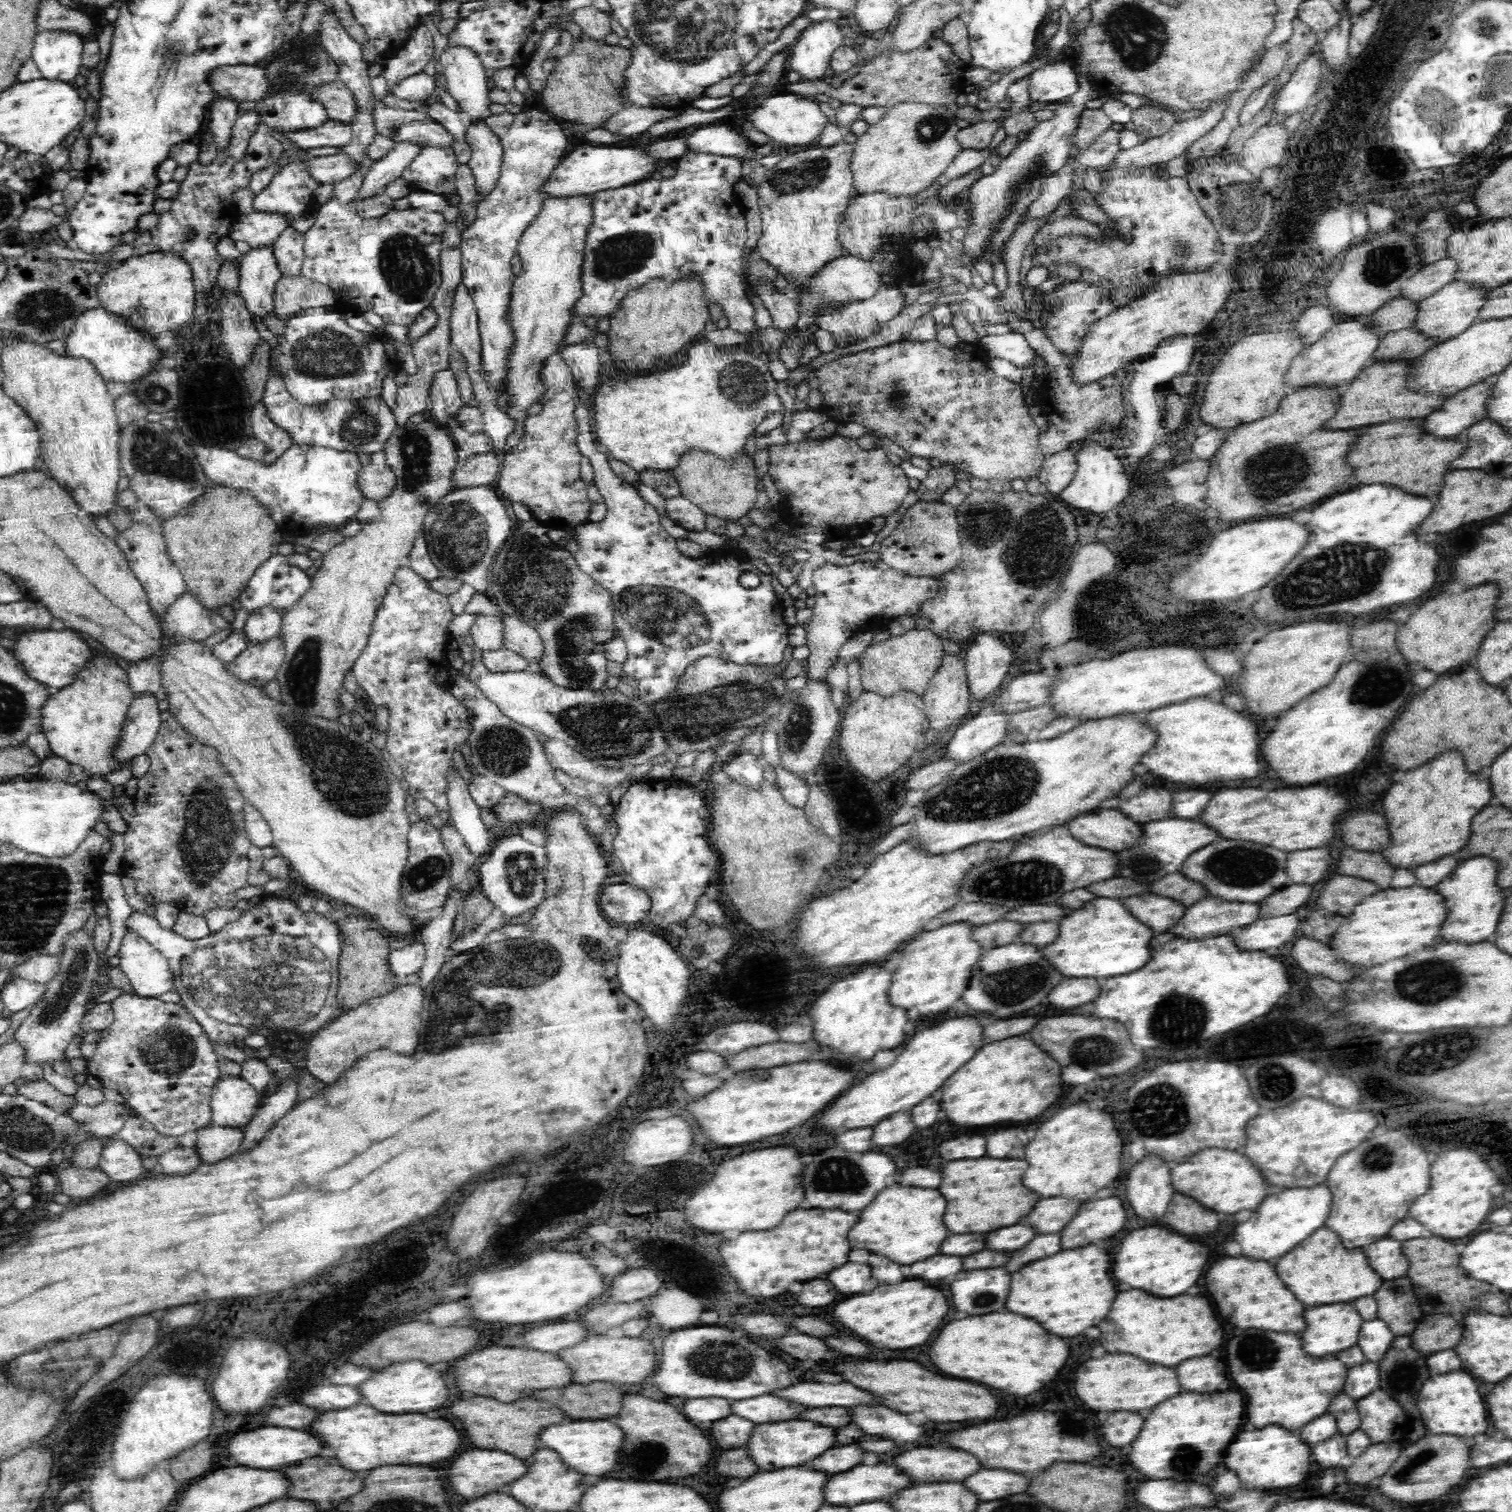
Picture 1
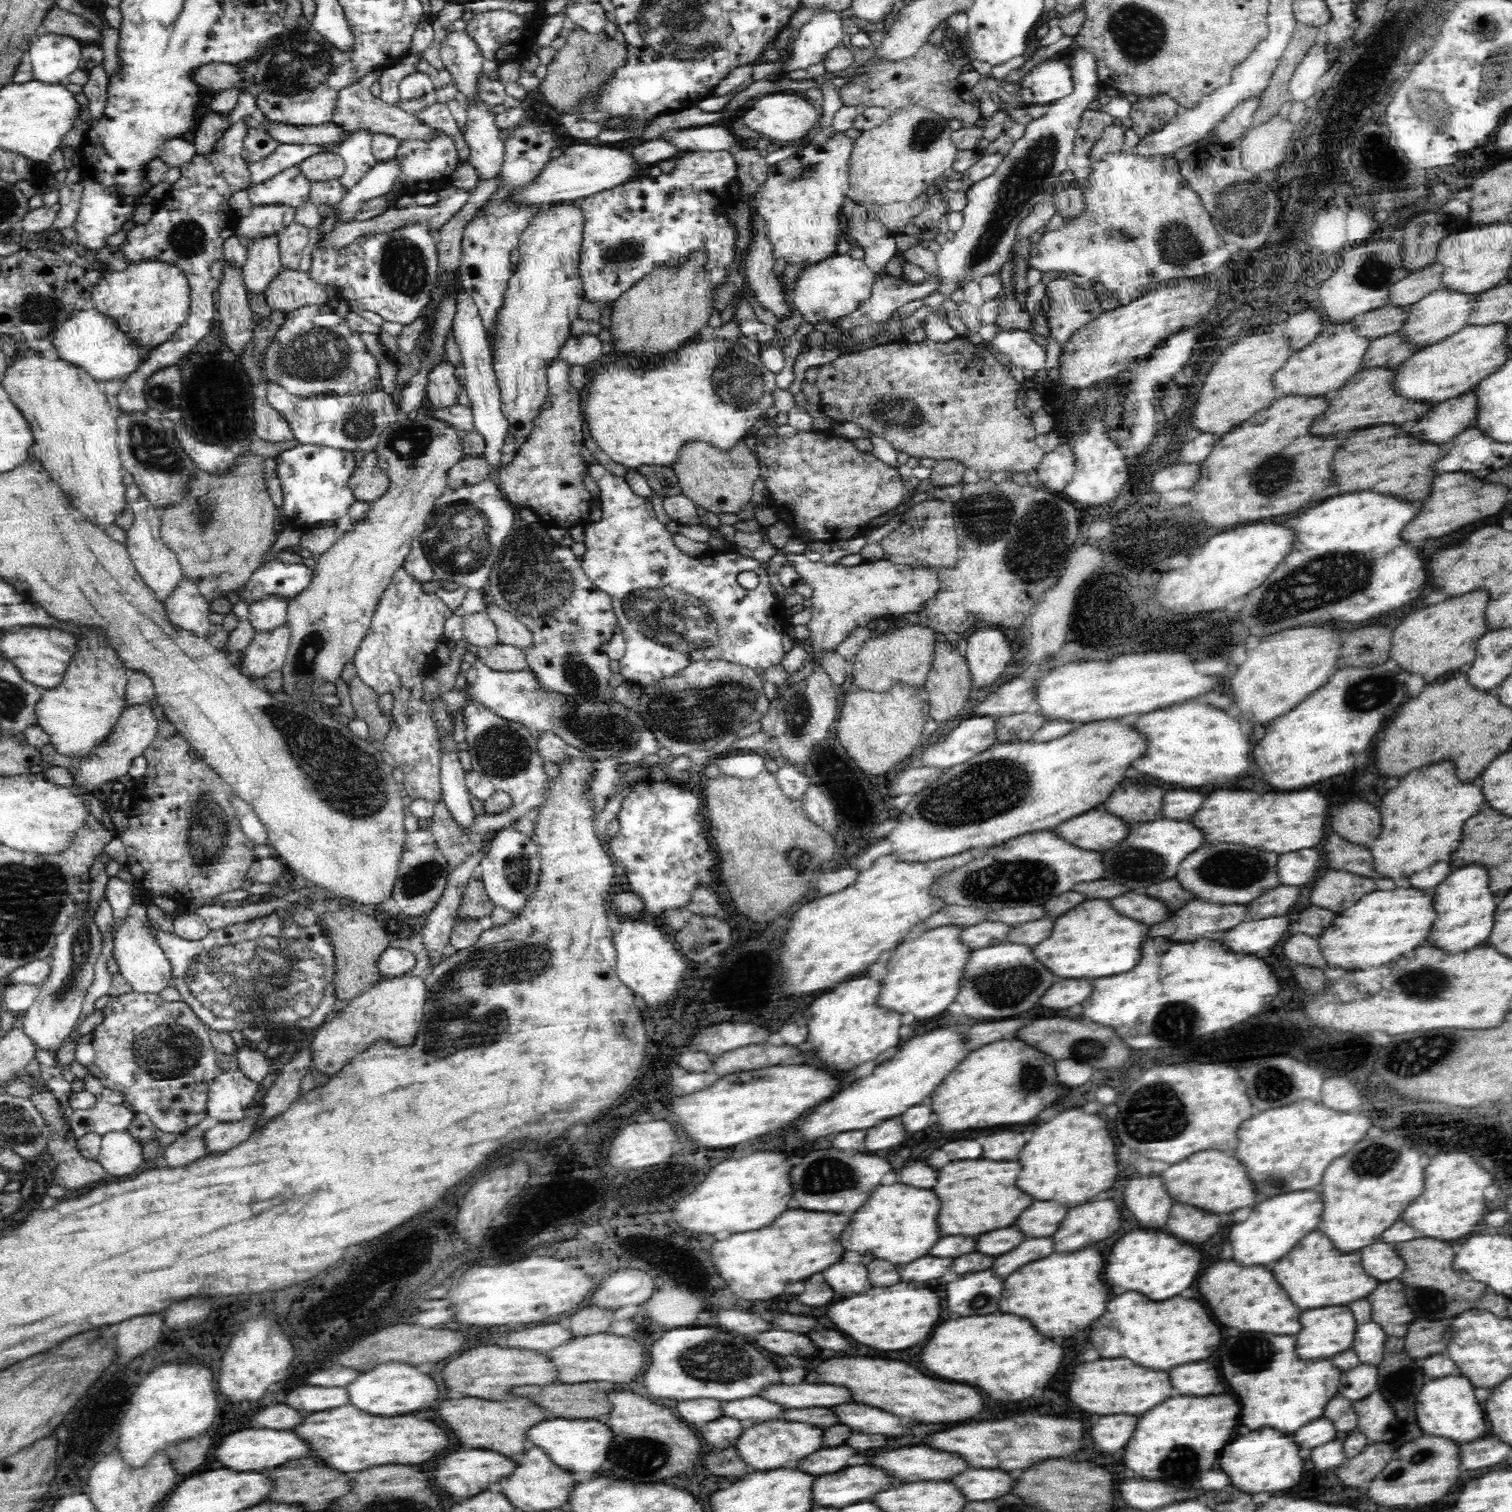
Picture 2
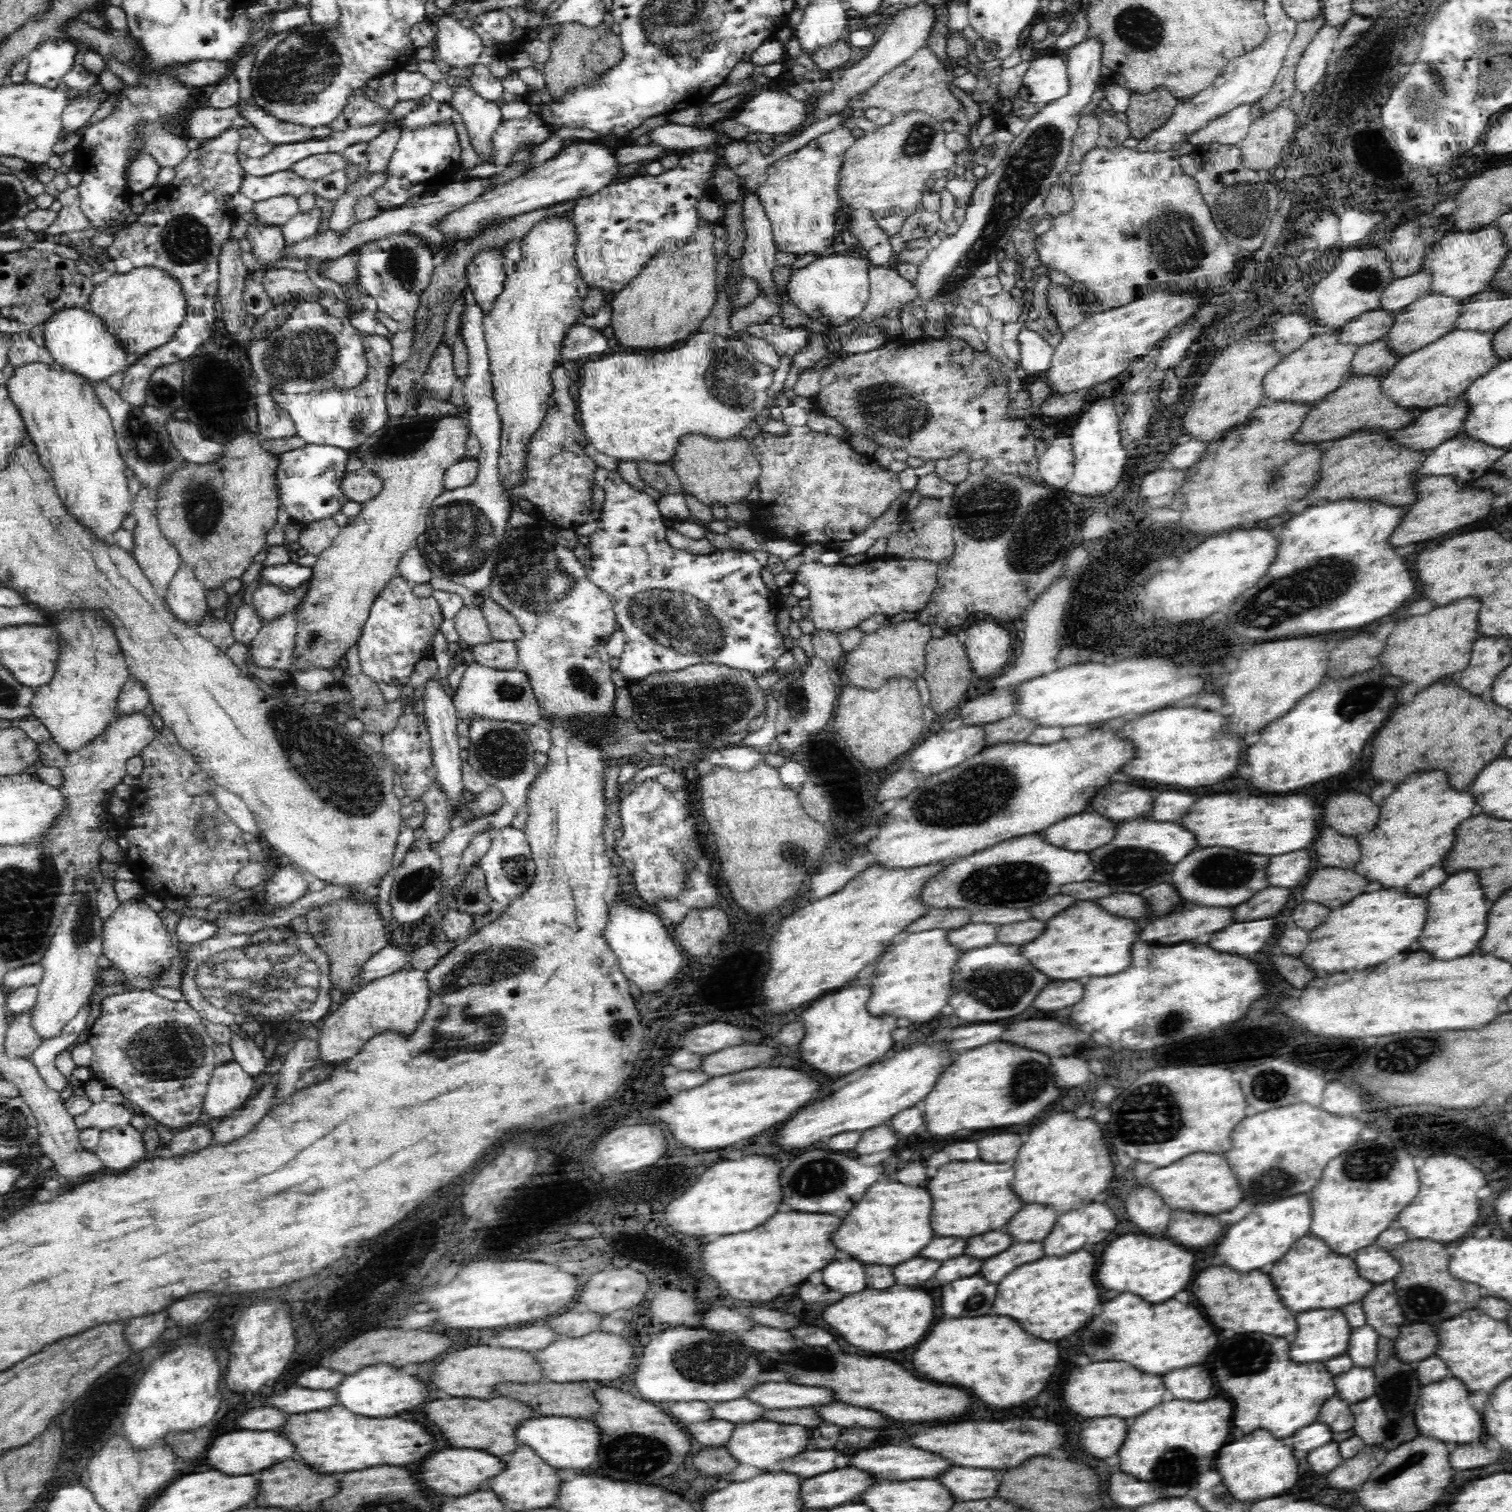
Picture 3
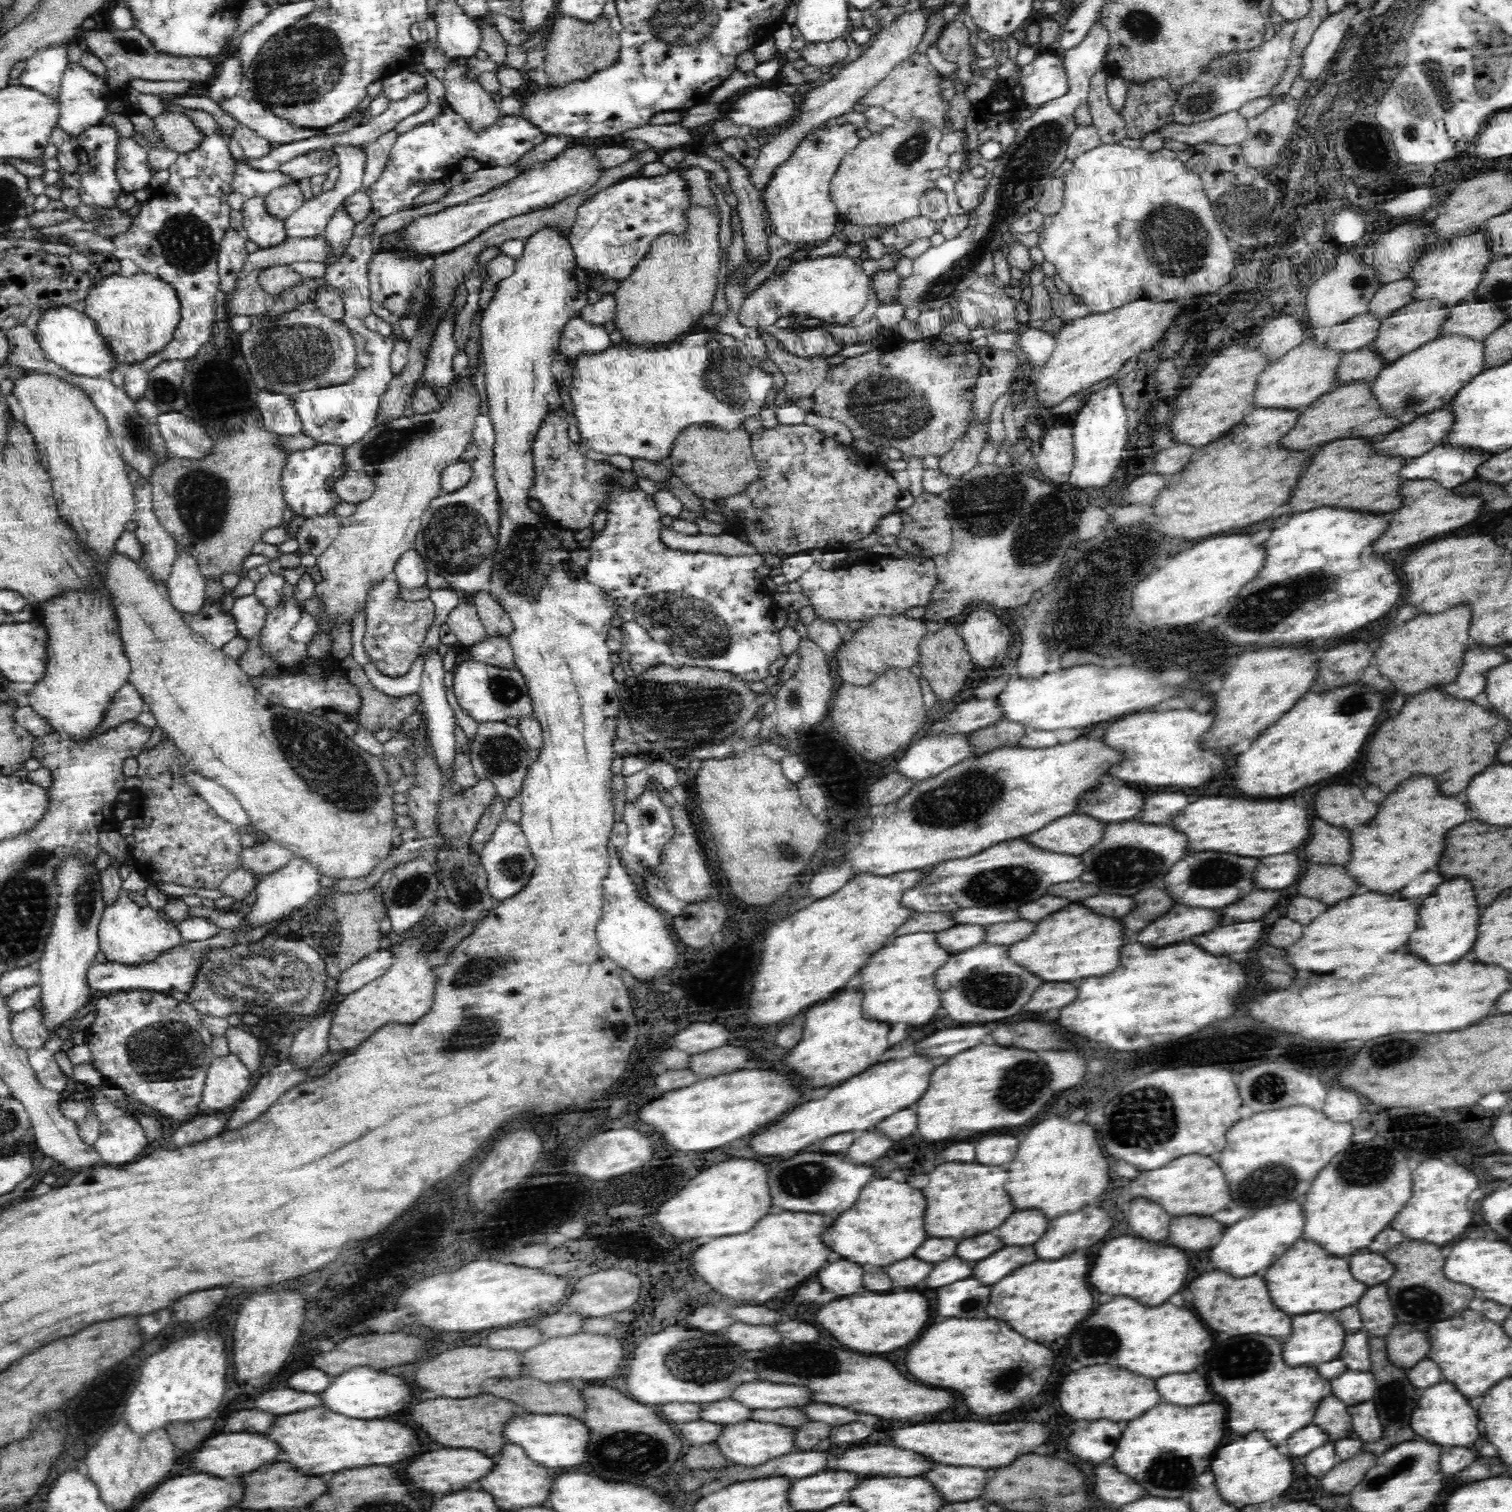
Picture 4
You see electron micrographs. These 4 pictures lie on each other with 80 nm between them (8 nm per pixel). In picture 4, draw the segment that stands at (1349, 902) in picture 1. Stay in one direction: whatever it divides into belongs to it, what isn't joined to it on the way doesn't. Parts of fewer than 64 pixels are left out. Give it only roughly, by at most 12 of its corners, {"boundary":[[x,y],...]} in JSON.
{"boundary":[[1310,864],[1298,882],[1300,896],[1336,904],[1358,884],[1346,868]]}

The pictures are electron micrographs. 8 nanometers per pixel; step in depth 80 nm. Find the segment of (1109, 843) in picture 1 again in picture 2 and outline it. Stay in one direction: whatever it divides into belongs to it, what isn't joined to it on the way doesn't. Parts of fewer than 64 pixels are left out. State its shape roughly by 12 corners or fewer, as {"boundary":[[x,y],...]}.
{"boundary":[[1088,810],[1055,826],[1058,838],[1089,851],[1116,848],[1128,823]]}

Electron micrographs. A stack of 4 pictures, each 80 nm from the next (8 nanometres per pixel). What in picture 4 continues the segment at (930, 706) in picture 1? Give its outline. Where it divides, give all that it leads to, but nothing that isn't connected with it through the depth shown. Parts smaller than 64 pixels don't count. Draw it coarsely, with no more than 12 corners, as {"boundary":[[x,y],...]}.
{"boundary":[[956,626],[918,646],[936,702],[950,702],[974,668]]}

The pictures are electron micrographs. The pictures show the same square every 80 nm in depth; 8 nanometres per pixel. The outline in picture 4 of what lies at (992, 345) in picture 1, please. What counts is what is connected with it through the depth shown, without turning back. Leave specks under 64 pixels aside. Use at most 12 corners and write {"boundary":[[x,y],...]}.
{"boundary":[[1028,327],[1019,339],[1026,361],[1046,364],[1057,342],[1055,334]]}

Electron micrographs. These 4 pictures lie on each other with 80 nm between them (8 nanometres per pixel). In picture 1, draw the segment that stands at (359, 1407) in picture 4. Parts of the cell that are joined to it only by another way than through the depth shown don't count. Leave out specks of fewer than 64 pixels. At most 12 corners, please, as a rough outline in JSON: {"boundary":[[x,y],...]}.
{"boundary":[[416,1360],[386,1366],[360,1384],[364,1404],[386,1412],[430,1412],[448,1384]]}

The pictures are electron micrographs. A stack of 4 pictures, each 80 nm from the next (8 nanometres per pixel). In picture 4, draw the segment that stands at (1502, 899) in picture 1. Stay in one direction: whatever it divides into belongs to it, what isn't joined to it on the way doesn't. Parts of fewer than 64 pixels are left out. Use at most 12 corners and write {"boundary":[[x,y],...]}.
{"boundary":[[1470,881],[1422,902],[1410,954],[1456,962],[1474,948],[1480,908]]}

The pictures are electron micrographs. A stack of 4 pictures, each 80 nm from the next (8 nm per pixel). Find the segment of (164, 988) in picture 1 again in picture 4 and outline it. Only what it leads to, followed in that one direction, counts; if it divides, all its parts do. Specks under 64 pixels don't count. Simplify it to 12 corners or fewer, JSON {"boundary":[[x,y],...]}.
{"boundary":[[143,892],[106,905],[99,947],[118,964],[144,964],[184,944]]}

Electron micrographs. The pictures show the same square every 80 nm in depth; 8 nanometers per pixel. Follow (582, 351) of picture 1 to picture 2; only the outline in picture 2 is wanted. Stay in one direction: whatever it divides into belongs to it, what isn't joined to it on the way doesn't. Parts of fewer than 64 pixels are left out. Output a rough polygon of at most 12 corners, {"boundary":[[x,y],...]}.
{"boundary":[[598,335],[570,336],[559,357],[590,370],[603,358]]}

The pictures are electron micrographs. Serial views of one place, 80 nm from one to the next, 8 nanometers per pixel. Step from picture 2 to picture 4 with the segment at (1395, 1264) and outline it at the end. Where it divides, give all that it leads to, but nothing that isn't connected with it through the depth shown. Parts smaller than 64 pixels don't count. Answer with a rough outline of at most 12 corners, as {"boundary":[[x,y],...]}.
{"boundary":[[1368,1248],[1350,1258],[1352,1276],[1368,1286],[1386,1283],[1394,1265]]}

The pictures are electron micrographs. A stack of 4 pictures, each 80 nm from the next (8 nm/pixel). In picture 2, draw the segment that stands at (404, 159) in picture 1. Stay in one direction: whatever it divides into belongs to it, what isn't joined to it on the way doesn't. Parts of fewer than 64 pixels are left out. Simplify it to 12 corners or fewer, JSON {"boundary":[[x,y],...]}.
{"boundary":[[395,155],[377,162],[336,204],[340,225],[360,203],[389,192],[400,173]]}

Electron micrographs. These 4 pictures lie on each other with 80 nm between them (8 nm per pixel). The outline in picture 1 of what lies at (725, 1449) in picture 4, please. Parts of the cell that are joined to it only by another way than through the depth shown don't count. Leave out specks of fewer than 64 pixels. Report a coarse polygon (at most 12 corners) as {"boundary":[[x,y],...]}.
{"boundary":[[806,1420],[758,1424],[746,1448],[758,1470],[802,1466],[836,1442]]}

